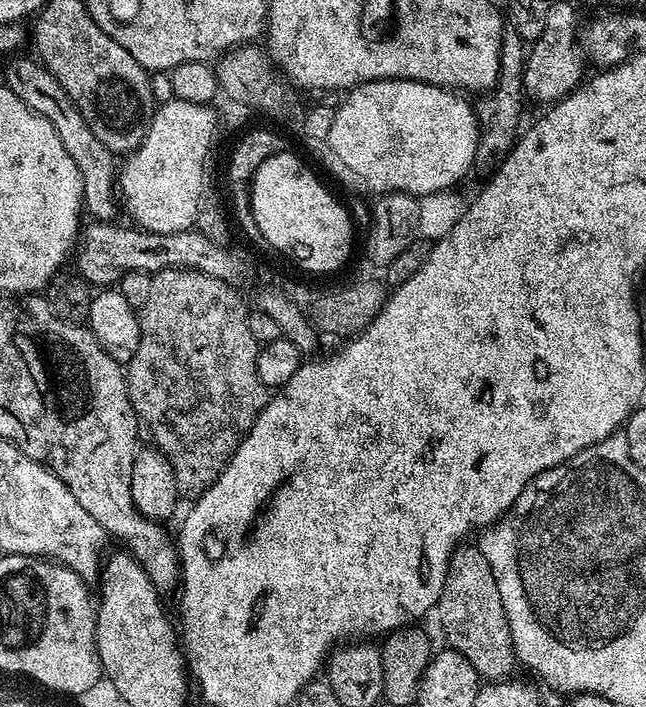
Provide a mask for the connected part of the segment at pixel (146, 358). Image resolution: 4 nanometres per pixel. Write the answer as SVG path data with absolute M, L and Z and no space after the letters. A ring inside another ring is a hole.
M190 268L153 272L150 302L138 309L138 350L134 350L134 358L126 365L128 397L136 411L137 435L147 445L159 449L170 462L177 491L194 498L217 479L270 399L270 390L258 378L256 363L261 345L250 334L250 308L236 290L225 280Z

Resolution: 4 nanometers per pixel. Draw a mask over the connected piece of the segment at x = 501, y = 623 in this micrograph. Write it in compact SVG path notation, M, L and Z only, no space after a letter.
M461 546L456 549L450 561L448 580L444 584L445 595L440 597L439 611L444 611L444 636L448 639L447 647L460 652L474 666L474 670L485 681L495 682L511 677L518 668L516 652L512 645L512 632L507 612L503 608L502 597L498 585L491 572L490 563L486 560L479 547Z

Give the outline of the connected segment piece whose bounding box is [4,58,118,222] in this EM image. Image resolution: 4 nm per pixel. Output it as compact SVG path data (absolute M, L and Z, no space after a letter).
M20 58L7 61L8 69L4 72L5 78L8 79L5 80L6 87L14 94L18 94L18 98L22 98L26 106L42 114L42 118L46 118L46 122L50 122L54 130L58 130L58 138L62 138L62 146L66 146L66 154L74 158L78 166L78 174L82 174L84 212L92 215L89 217L96 222L115 221L117 219L116 204L118 208L117 157L102 142L98 142L98 138L94 138L94 130L90 130L86 118L82 118L78 106L74 106L66 90L62 90L58 78L54 78L54 74L50 74L50 70L45 68L39 59L16 59Z

